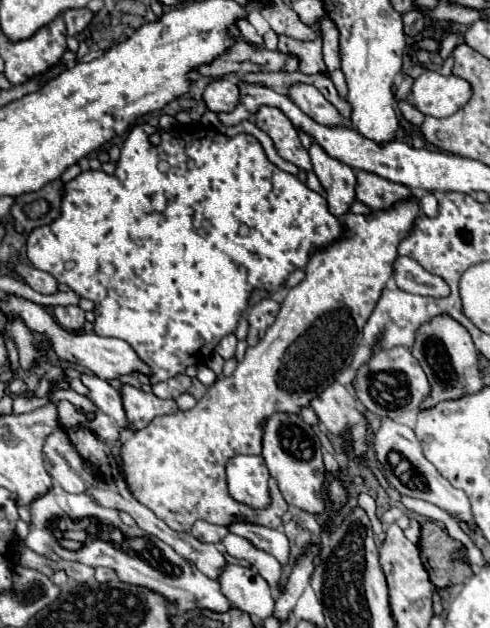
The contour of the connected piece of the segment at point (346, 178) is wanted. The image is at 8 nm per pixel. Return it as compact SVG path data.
M313 142L309 148L311 162L313 162L313 172L321 180L325 192L327 192L327 202L329 210L335 216L341 216L349 210L349 206L355 202L355 172L353 168L345 166L343 162L329 158L325 150Z

